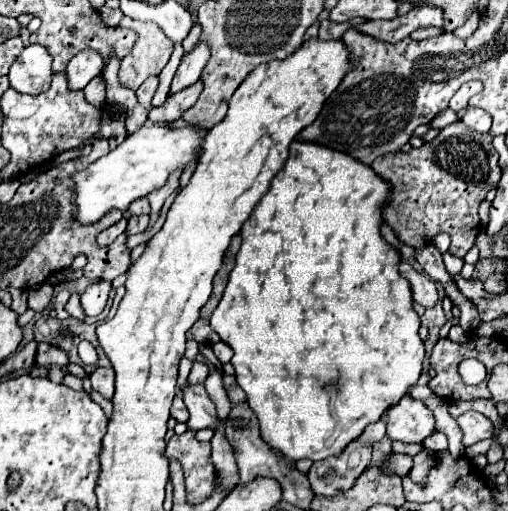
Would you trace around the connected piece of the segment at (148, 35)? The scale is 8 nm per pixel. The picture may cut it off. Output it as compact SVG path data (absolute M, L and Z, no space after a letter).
M124 17L120 27L128 27L138 35L134 49L122 59L118 71L120 83L136 91L144 79L158 75L164 69L174 51L174 43L162 35L162 29L156 23L140 23L136 19Z

